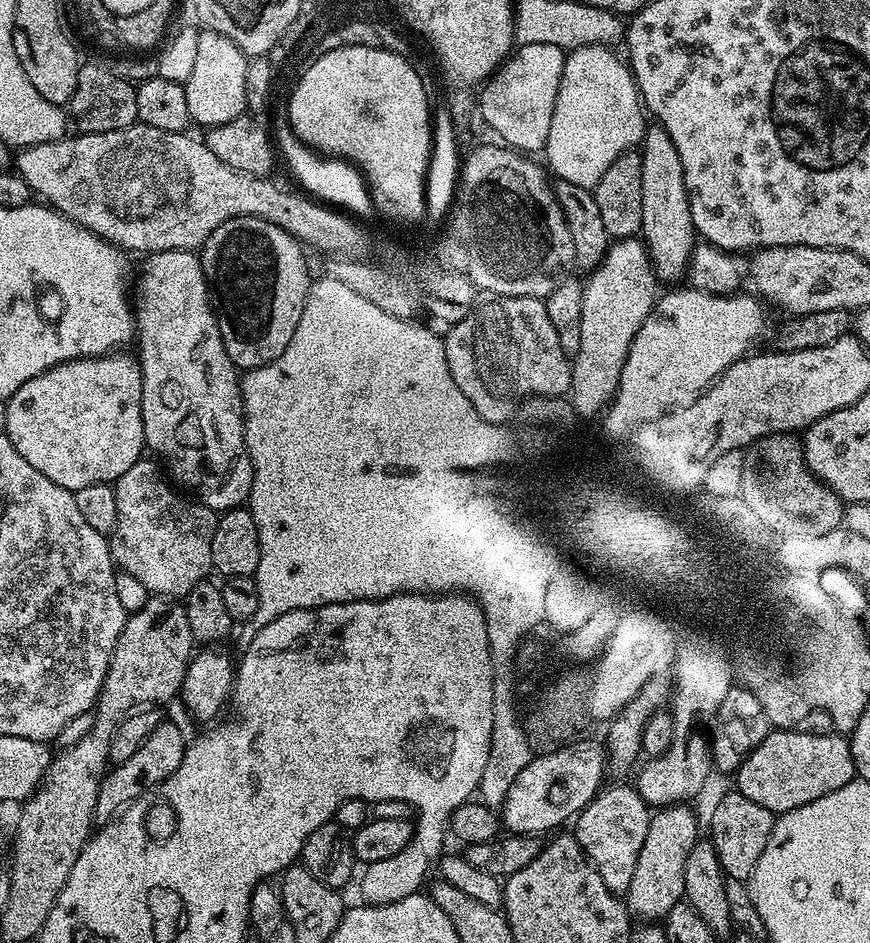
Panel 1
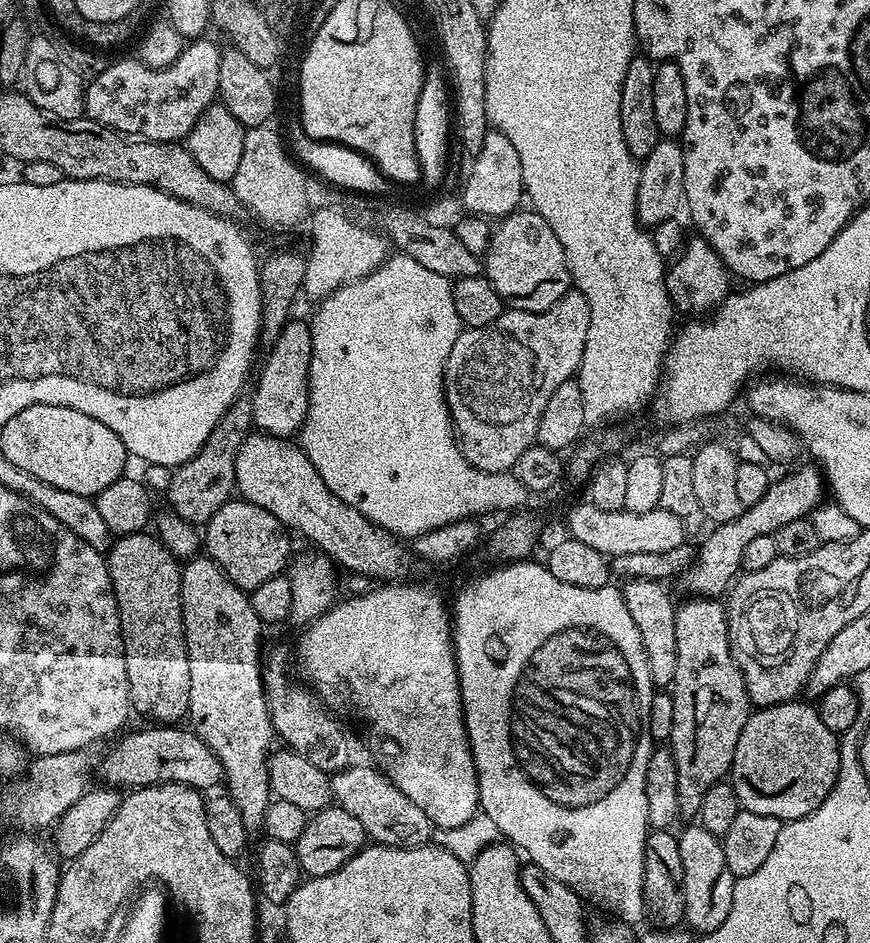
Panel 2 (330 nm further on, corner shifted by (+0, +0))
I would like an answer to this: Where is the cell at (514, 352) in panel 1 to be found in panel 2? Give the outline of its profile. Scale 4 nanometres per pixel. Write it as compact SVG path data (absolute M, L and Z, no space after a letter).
M570 290L554 302L544 312L523 312L517 308L506 310L490 326L478 326L477 328L464 328L461 331L458 342L454 342L454 350L450 350L450 358L446 362L444 371L444 397L448 403L448 412L452 415L452 426L456 429L456 439L460 441L461 454L470 461L478 470L487 472L507 472L515 469L516 463L528 447L536 444L536 431L538 422L542 418L542 410L546 410L546 402L562 382L573 379L579 373L582 362L582 350L586 350L586 330L590 330L590 306L582 293Z

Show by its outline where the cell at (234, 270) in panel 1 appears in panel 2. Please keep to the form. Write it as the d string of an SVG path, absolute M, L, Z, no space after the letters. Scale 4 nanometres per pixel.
M297 318L289 319L278 342L268 349L264 369L256 380L256 389L250 392L252 398L252 422L267 436L292 438L299 433L308 413L308 375L312 357L312 330L307 323Z

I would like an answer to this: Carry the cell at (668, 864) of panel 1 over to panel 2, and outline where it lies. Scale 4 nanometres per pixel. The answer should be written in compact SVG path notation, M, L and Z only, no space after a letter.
M688 598L685 601L684 605L681 603L677 607L674 618L674 634L678 641L678 670L674 670L674 682L670 685L674 702L674 730L670 747L678 770L679 815L695 817L702 806L706 790L721 783L732 771L734 750L738 750L742 726L746 726L750 715L750 701L746 682L730 650L725 605L716 598Z

